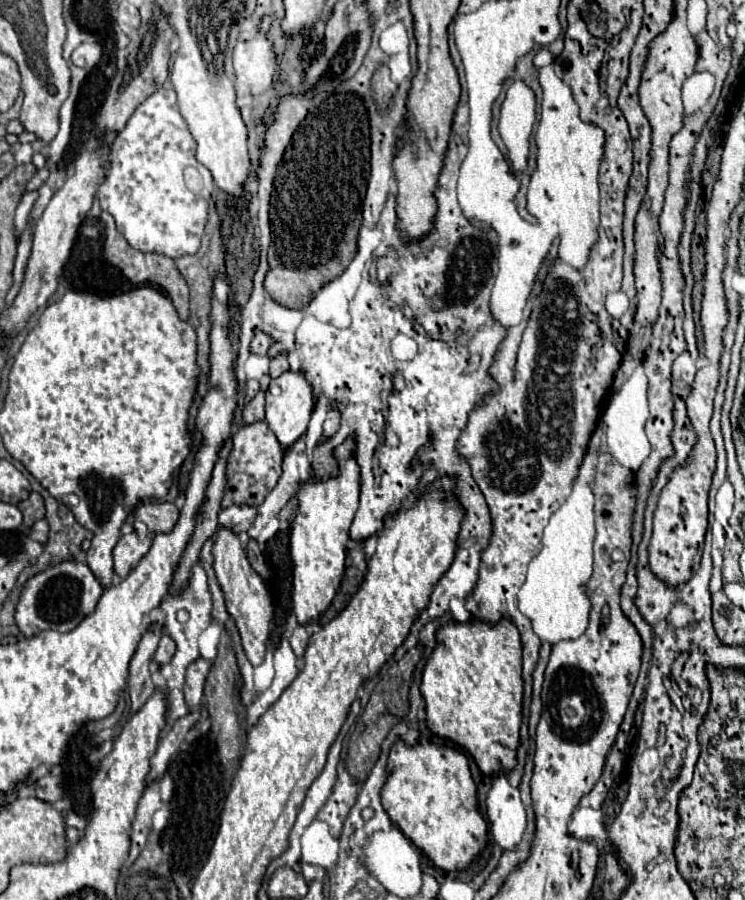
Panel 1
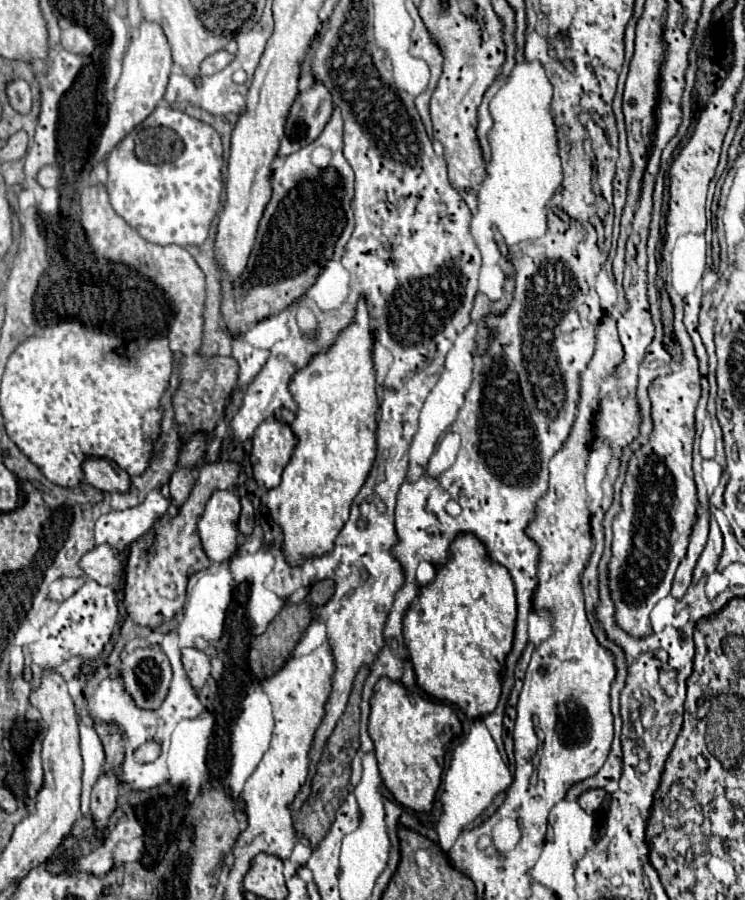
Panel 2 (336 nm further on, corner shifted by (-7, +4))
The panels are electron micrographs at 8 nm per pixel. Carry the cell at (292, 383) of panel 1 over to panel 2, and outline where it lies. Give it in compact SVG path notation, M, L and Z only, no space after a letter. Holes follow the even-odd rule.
M266 419L254 433L252 441L252 475L266 489L272 489L280 483L284 467L290 463L290 457L296 449L298 437L292 427L278 419Z

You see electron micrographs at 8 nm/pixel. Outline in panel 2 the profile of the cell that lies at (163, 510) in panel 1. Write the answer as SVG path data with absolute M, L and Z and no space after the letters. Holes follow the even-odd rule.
M86 459L84 461L84 477L92 487L106 493L128 493L130 491L130 475L120 469L110 459Z

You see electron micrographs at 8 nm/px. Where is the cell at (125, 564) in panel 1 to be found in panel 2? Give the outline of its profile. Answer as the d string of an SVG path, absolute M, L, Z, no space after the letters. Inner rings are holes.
M108 543L98 545L86 553L80 559L80 567L100 585L118 585L122 581L122 557Z

